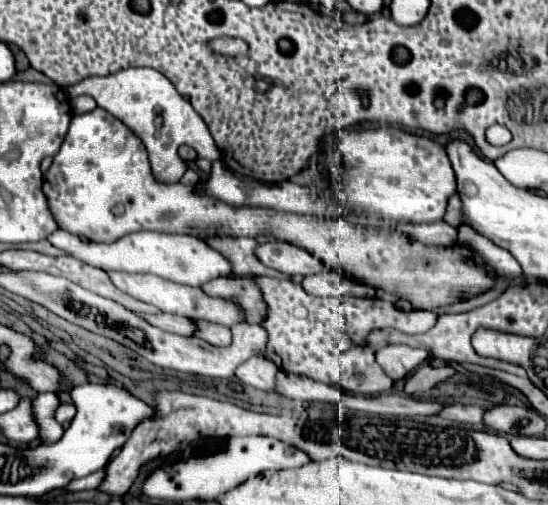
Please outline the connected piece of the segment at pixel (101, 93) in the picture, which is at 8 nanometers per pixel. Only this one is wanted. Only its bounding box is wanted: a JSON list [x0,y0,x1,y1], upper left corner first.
[67,67,221,183]

